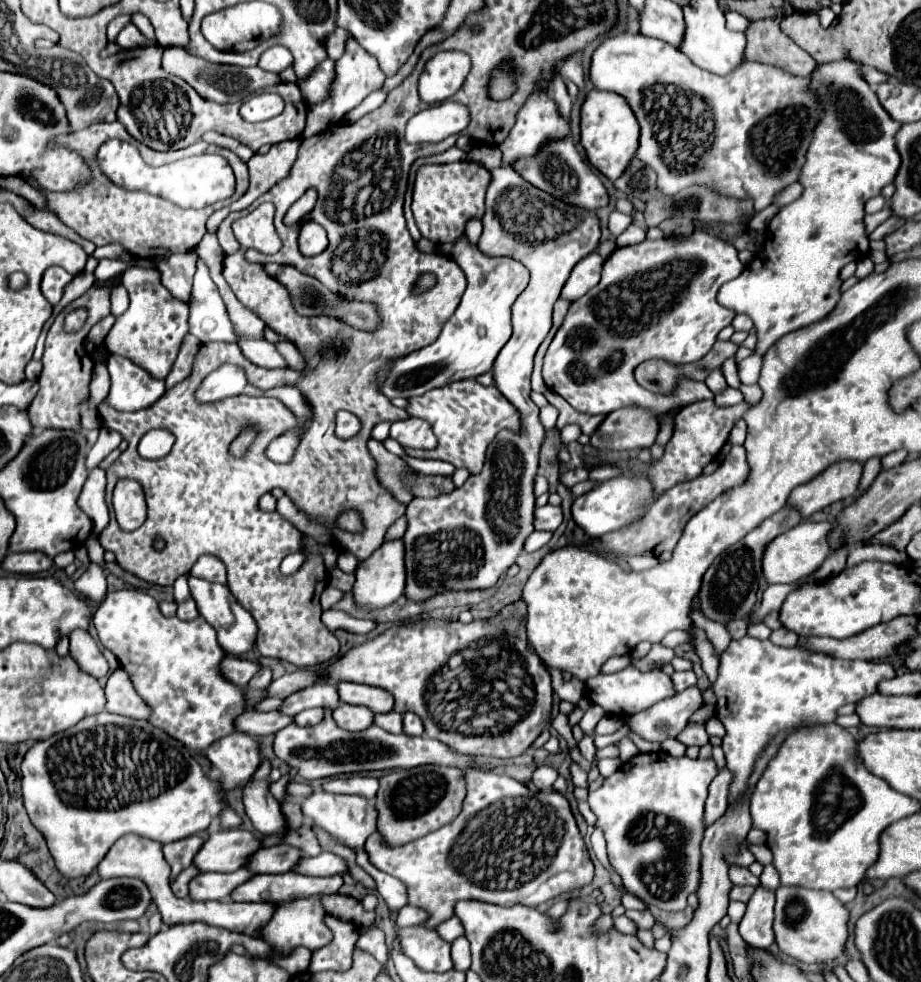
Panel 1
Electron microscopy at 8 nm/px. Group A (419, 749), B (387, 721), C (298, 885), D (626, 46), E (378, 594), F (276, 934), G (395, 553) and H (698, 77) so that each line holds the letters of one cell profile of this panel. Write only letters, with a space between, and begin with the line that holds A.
A
B
C
D H
E G
F

